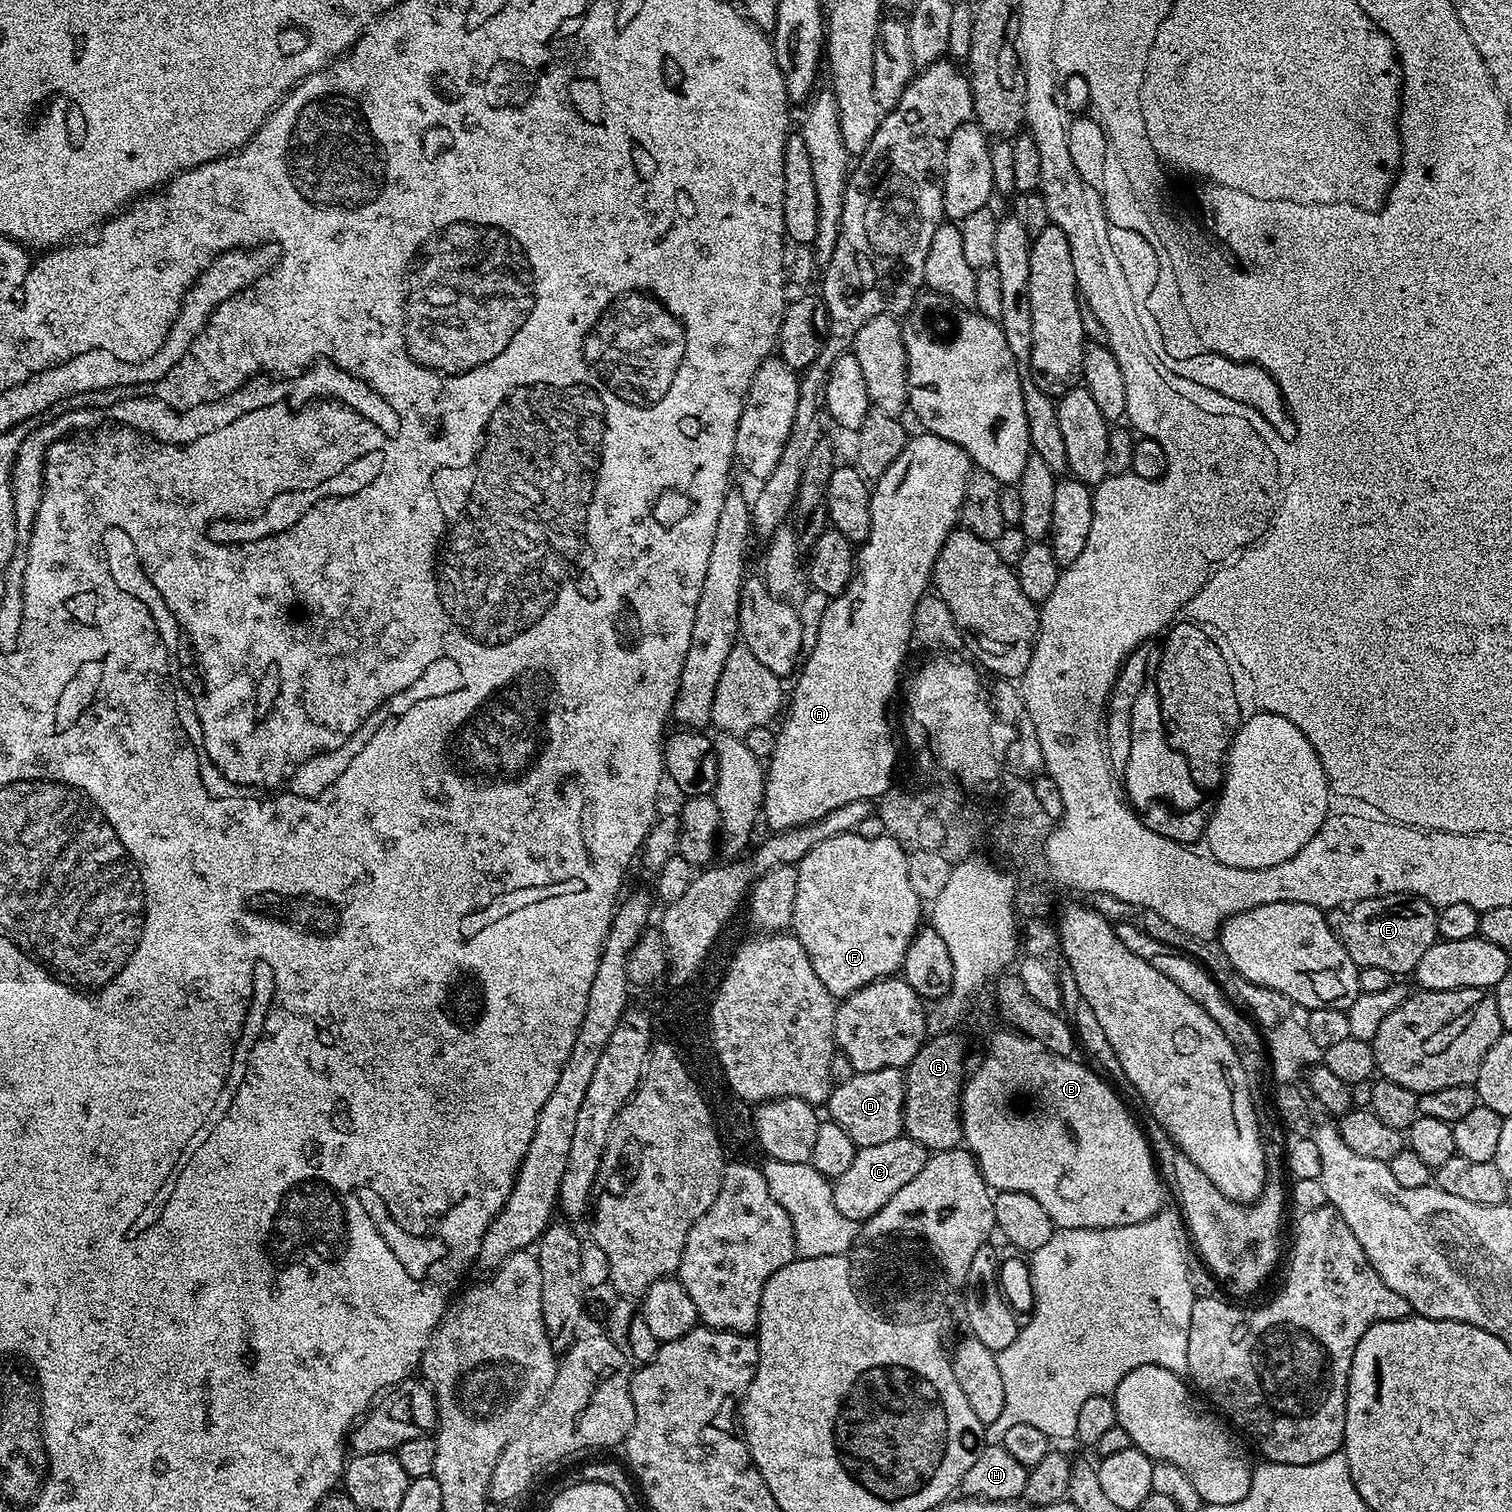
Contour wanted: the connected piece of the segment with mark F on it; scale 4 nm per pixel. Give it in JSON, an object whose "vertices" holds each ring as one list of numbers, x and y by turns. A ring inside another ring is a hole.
{"vertices":[[856,831,844,832,818,842,795,867,798,894,794,894,790,932,802,942,814,974,818,974,832,997,843,998,875,980,895,977,903,969,914,934,922,926,922,901,914,894,914,886,910,886,906,848,887,834,882,838,862,838]]}

